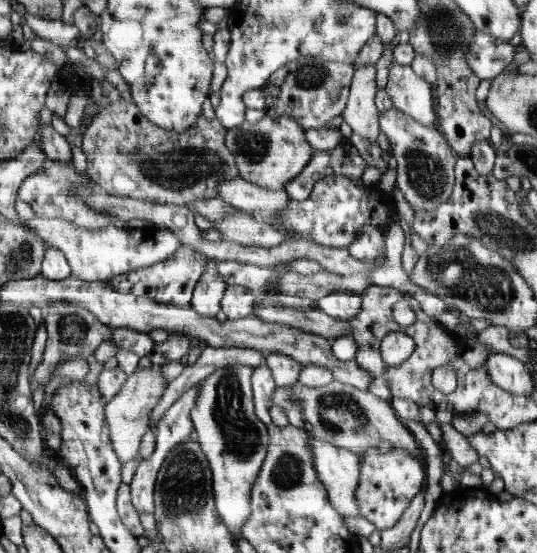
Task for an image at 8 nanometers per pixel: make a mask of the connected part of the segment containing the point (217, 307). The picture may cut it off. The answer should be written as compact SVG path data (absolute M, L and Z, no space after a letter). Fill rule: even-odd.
M209 259L201 281L197 284L197 291L194 292L191 307L202 317L216 317L221 310L227 286L216 269L216 260Z

